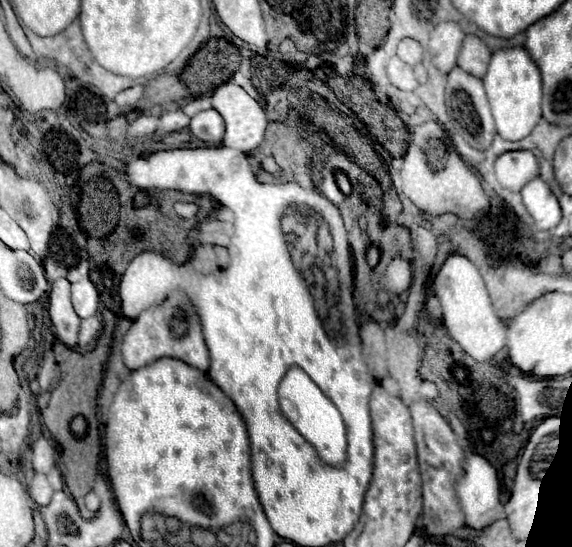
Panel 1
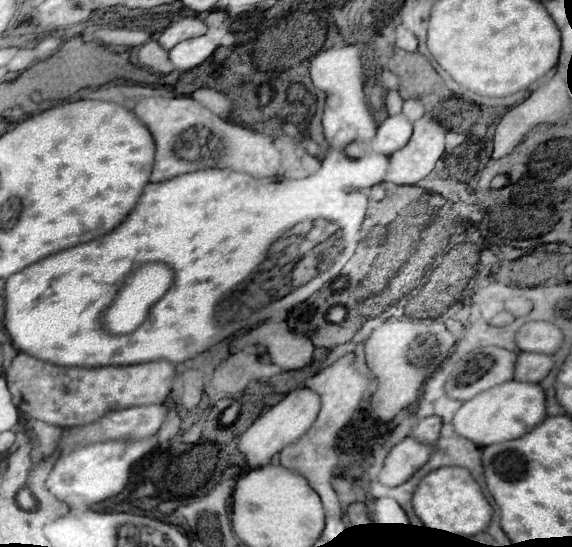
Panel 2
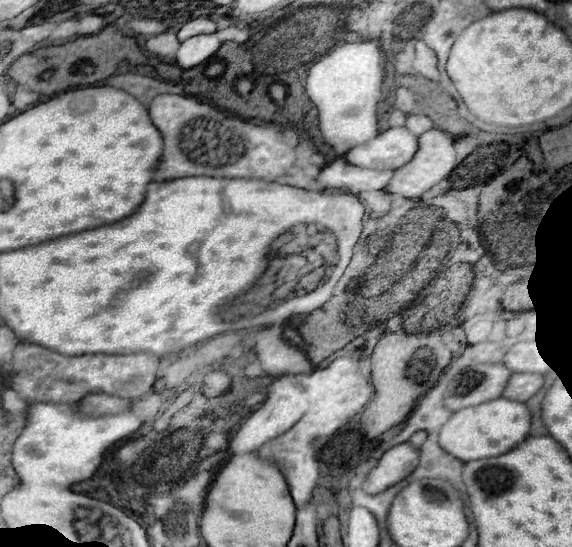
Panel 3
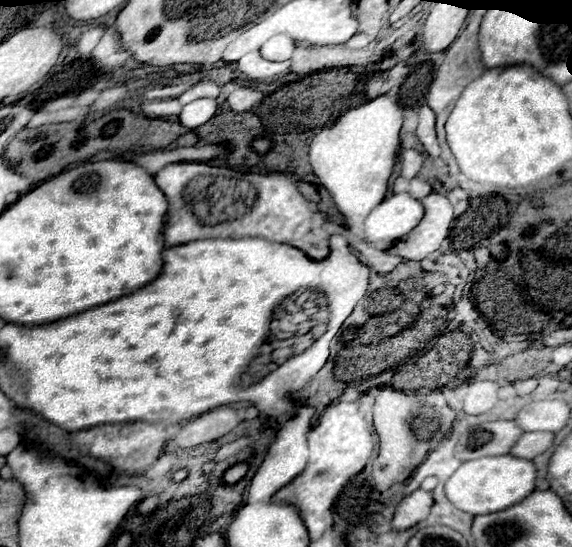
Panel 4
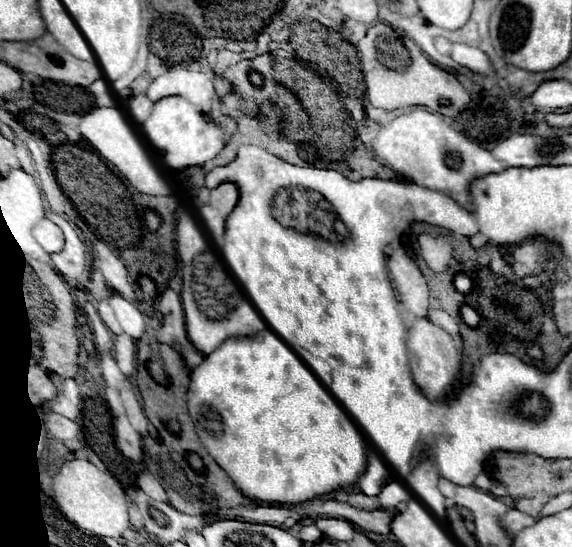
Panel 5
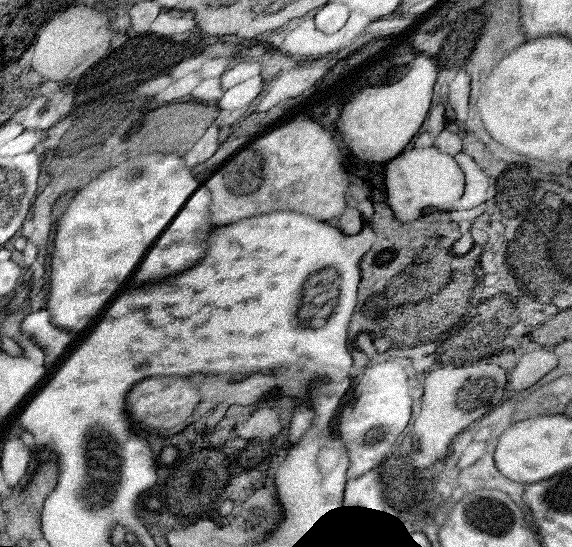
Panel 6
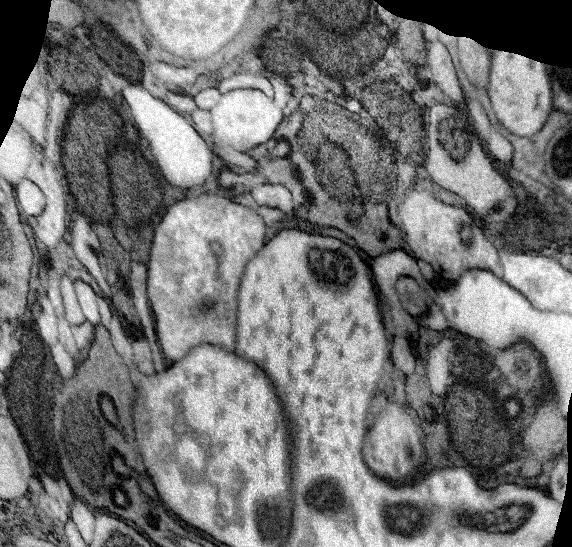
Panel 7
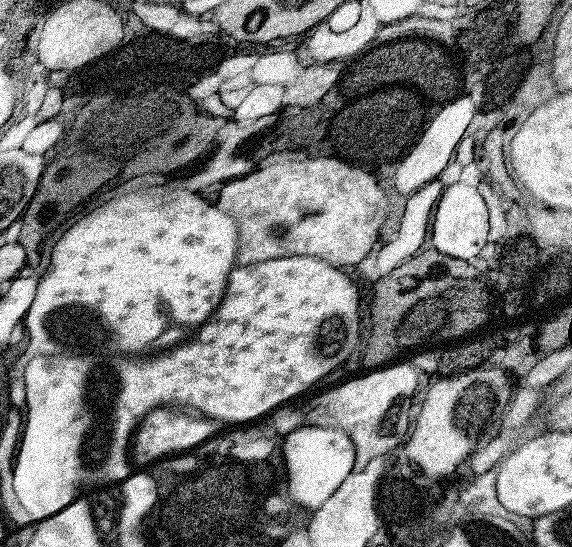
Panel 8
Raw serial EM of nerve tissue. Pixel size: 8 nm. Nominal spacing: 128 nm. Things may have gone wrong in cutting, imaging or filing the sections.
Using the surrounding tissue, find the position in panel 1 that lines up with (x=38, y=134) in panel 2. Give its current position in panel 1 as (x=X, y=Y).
(x=134, y=467)

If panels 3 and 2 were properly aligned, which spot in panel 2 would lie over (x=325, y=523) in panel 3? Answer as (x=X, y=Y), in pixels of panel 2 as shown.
(x=358, y=510)

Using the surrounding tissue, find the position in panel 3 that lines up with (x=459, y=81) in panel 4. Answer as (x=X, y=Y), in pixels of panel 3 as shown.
(x=469, y=27)

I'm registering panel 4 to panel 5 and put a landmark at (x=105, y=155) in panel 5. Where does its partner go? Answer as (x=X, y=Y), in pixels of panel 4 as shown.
(x=364, y=115)

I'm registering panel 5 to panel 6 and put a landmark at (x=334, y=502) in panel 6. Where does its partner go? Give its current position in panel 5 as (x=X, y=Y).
(x=517, y=174)

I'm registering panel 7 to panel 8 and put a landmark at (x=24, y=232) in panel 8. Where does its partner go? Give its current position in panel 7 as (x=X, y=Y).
(x=170, y=546)

